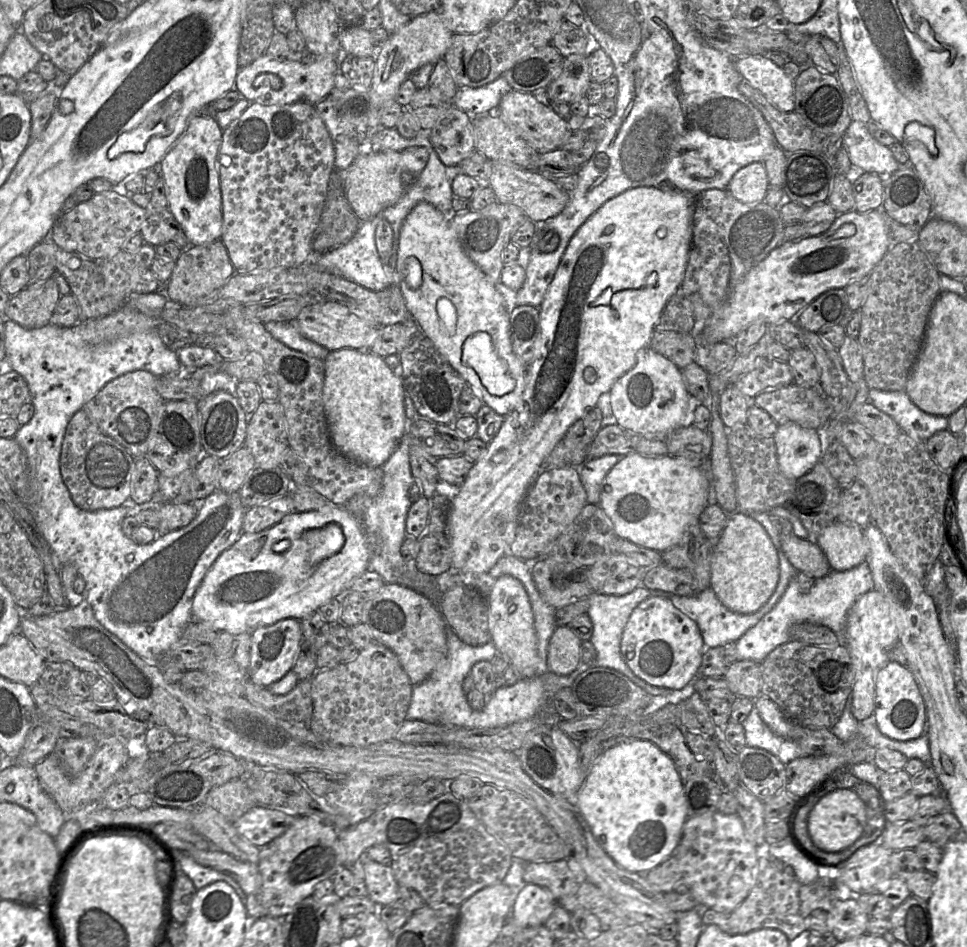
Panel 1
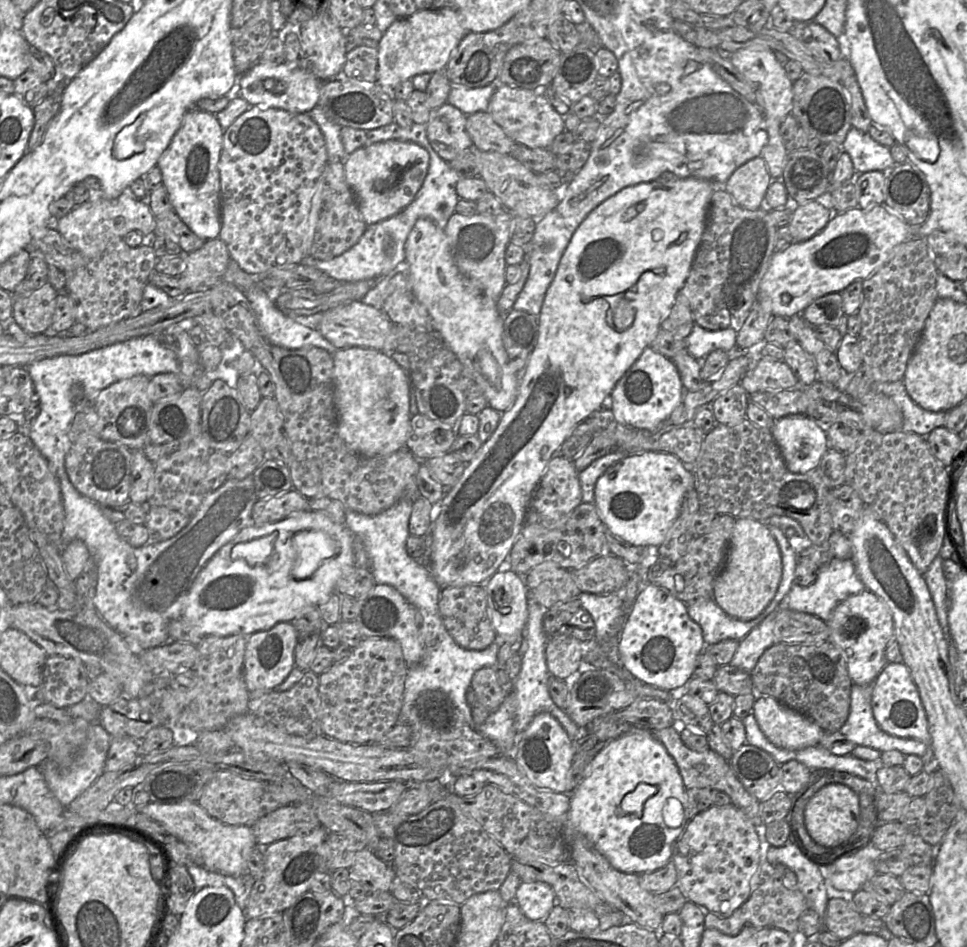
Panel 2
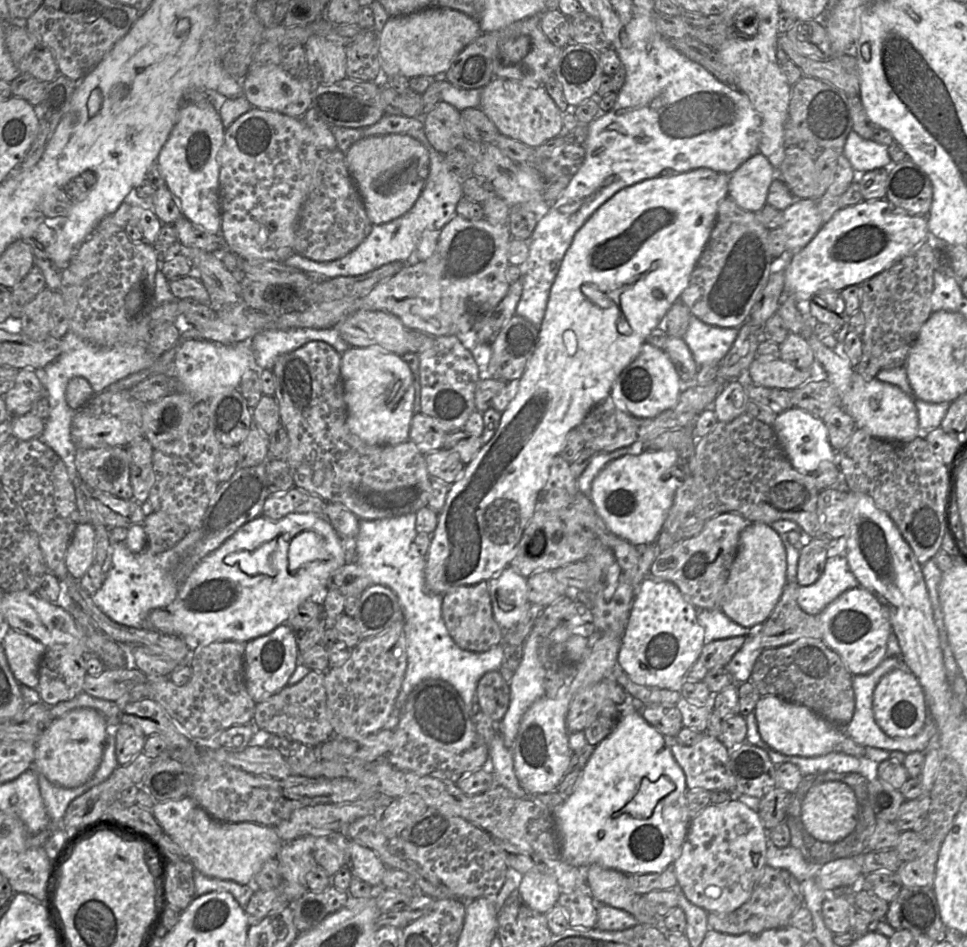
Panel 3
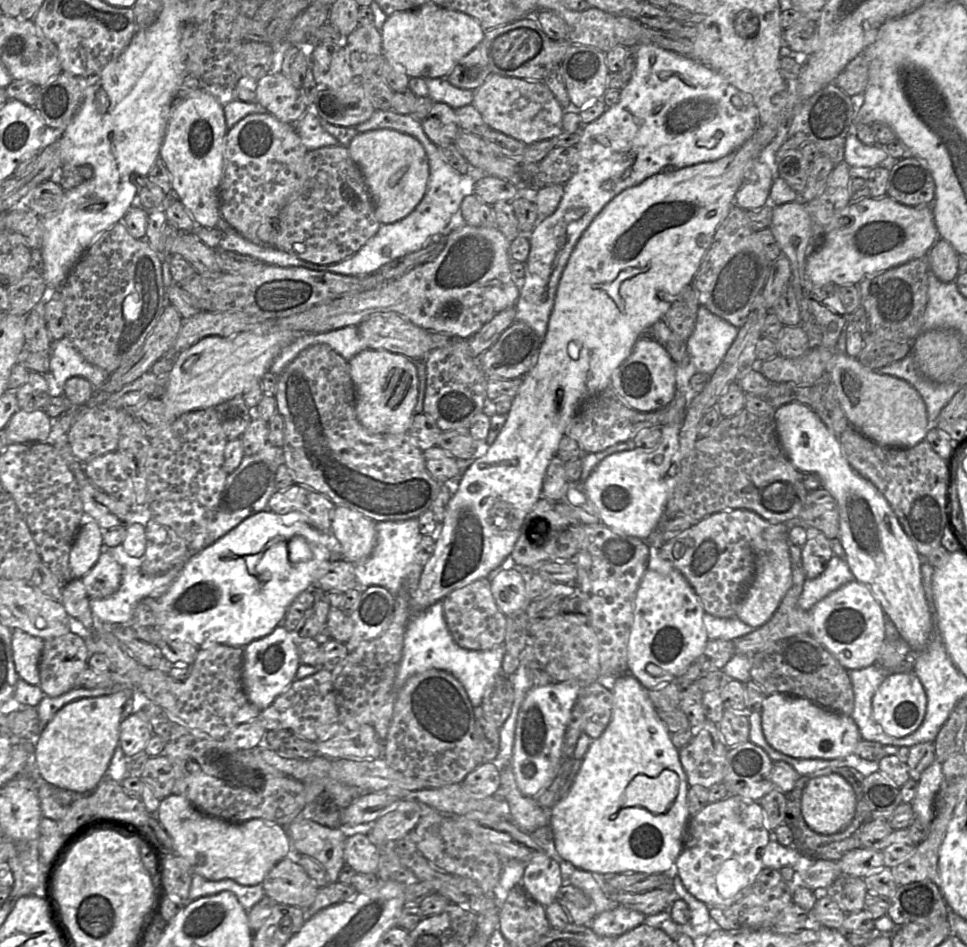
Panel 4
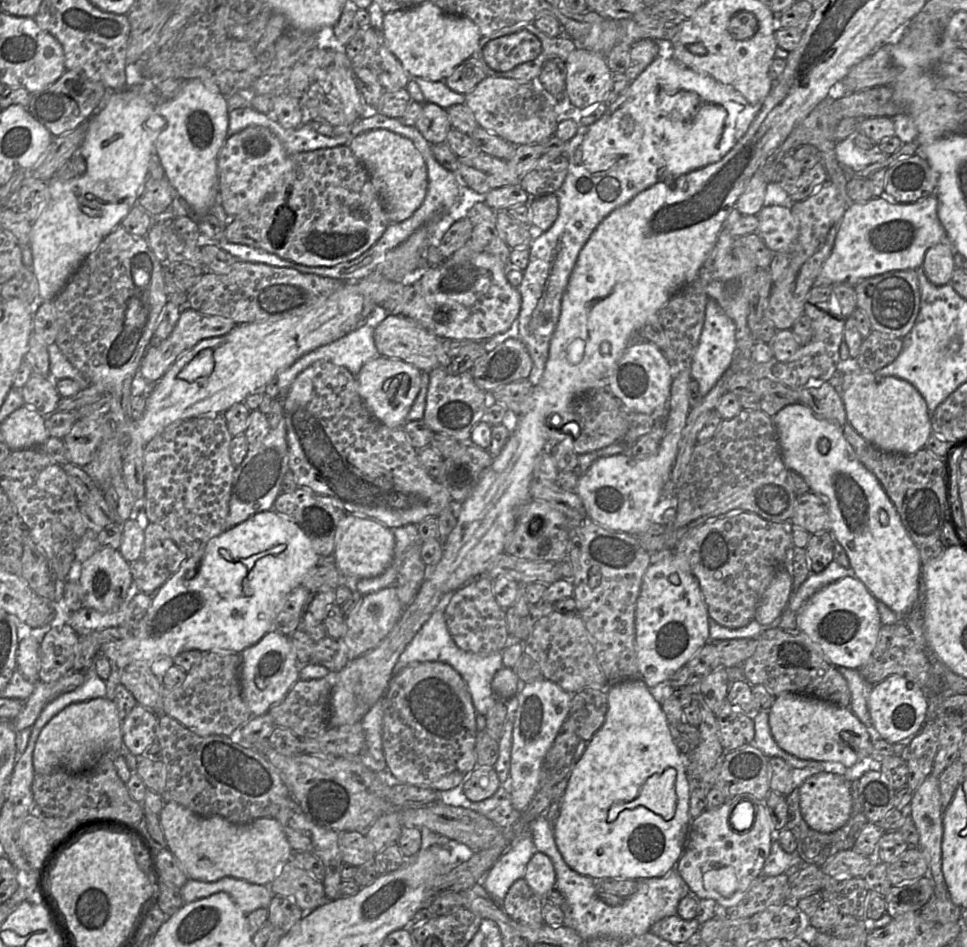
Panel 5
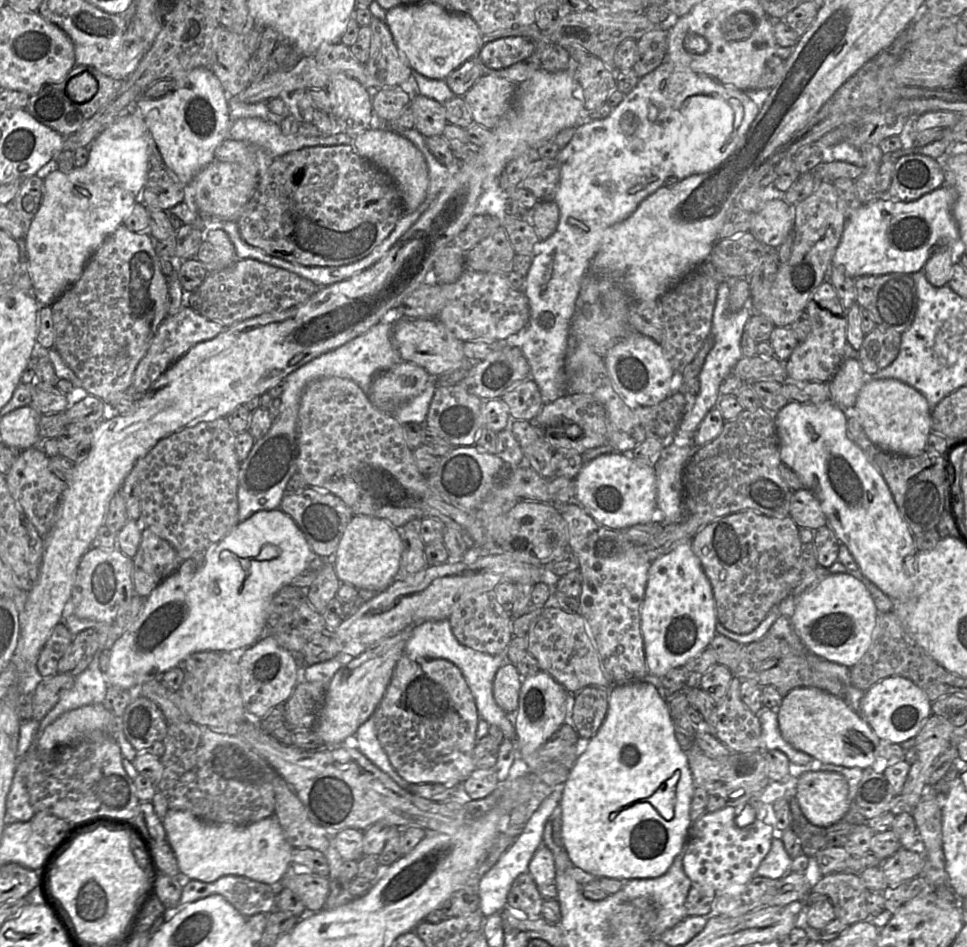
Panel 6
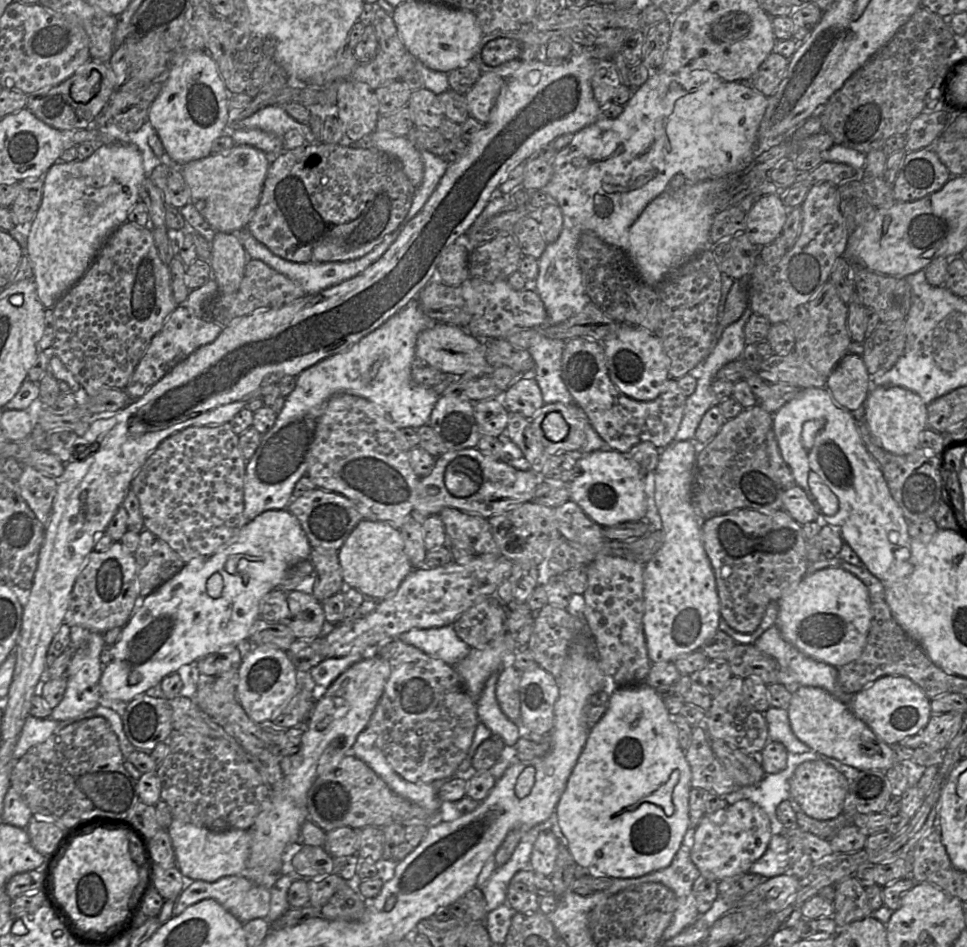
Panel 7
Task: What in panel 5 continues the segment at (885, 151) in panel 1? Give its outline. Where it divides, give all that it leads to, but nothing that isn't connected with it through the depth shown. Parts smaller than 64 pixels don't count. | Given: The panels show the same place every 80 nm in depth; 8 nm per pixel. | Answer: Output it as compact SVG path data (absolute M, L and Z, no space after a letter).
M855 135L840 141L836 145L836 156L845 170L861 170L870 164L880 162L888 157L888 154L875 146L871 150L862 150L855 144Z

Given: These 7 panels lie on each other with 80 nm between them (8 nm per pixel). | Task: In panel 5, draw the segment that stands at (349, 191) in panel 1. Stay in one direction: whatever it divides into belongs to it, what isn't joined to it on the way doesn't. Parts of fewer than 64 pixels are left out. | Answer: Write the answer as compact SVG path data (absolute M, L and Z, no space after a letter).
M374 129L358 134L347 144L355 158L368 171L371 180L379 192L390 223L398 223L408 219L421 206L428 188L427 166L424 158L414 143L388 129Z

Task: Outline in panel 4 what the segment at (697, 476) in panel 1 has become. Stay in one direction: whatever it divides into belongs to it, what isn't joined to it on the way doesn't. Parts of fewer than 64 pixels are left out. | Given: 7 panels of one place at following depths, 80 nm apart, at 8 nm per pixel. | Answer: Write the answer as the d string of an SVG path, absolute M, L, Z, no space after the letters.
M674 421L662 428L661 441L656 449L643 452L641 449L615 453L605 457L583 483L589 498L598 510L601 522L613 531L646 540L657 527L669 500L674 485L675 466L679 451L679 433L683 423Z

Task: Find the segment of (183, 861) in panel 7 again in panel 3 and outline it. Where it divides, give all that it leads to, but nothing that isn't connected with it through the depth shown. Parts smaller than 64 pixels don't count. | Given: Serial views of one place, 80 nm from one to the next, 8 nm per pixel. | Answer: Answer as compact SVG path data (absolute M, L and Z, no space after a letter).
M190 797L165 802L156 802L151 810L164 833L169 835L181 848L195 870L202 874L221 880L234 881L241 885L253 884L254 876L260 871L264 863L276 858L283 842L278 837L274 827L251 822L221 822L212 818Z

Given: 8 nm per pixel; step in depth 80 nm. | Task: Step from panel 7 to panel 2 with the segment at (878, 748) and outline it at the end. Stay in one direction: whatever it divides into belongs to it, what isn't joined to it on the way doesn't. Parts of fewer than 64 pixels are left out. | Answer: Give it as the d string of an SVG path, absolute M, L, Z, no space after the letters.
M757 695L752 713L766 738L780 748L798 750L819 745L824 733L811 719L771 696Z

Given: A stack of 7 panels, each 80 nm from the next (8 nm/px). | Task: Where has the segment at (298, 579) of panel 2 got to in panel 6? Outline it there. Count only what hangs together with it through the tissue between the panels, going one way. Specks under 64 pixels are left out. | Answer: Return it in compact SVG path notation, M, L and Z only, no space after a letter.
M280 509L258 511L250 518L240 522L229 534L218 543L211 545L201 559L188 558L179 568L163 580L149 596L144 599L143 607L135 621L115 641L110 648L108 670L105 674L108 685L113 685L124 690L138 691L138 688L146 681L160 678L166 671L179 666L185 659L196 652L230 653L242 648L254 645L265 633L267 627L267 612L273 597L283 588L289 586L292 580L308 569L310 563L317 557L312 551L303 532L297 524Z

